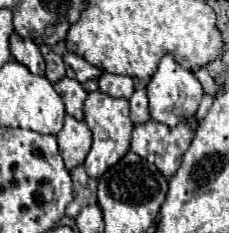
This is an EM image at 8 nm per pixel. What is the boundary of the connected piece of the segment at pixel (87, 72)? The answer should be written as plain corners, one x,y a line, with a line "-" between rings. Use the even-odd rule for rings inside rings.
75,53
63,55
63,61
65,61
65,67
67,67
67,77
71,77
71,79
75,79
79,83
99,79
101,73
103,73
101,67
95,67
95,65
87,63
81,55
75,55

